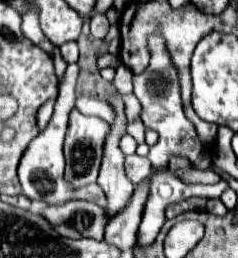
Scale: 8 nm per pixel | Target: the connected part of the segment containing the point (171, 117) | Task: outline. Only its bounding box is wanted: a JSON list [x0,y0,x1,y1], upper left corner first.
[134,33,210,171]

